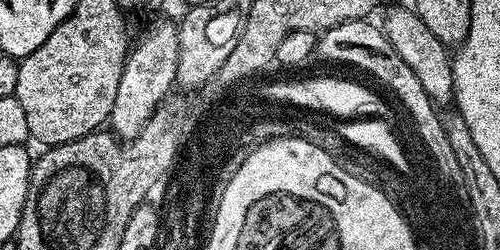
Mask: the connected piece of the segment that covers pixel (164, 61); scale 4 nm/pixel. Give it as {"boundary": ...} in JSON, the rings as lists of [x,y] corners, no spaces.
{"boundary":[[[159,21],[139,42],[134,42],[128,52],[127,62],[121,71],[121,83],[117,86],[117,99],[113,99],[113,111],[109,118],[110,132],[124,142],[142,131],[145,123],[168,100],[167,92],[176,88],[175,76],[179,63],[179,25],[171,21]]]}

